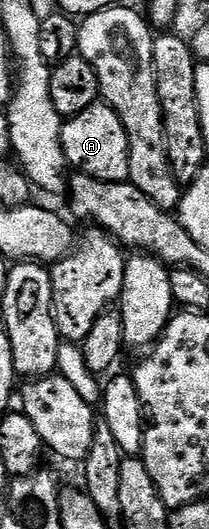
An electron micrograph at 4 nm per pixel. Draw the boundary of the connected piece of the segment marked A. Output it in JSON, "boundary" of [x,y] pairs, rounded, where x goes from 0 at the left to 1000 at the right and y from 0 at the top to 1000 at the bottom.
{"boundary":[[[488,193],[388,208],[388,216],[306,225],[292,246],[292,276],[325,312],[364,327],[440,333],[507,348],[584,348],[622,342],[617,261],[579,223]]]}

